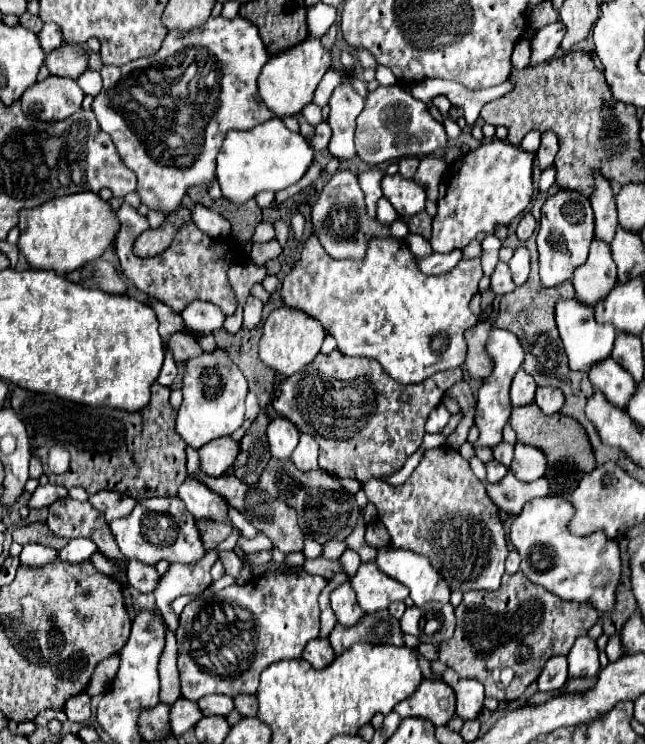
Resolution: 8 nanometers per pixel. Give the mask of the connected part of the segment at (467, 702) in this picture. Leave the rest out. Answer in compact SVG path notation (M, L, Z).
M447 668L443 674L443 680L453 686L457 694L457 714L463 720L473 720L479 716L483 708L483 698L485 698L485 688L479 680L475 678L461 678L455 670Z

